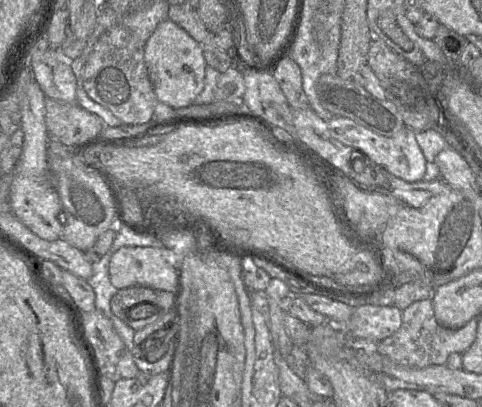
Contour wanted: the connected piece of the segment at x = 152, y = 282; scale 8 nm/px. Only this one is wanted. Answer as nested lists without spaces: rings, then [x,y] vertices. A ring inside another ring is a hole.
[[[163,245],[122,247],[110,259],[109,279],[111,284],[118,290],[143,286],[172,292],[178,284],[179,272],[172,265],[172,253]]]

